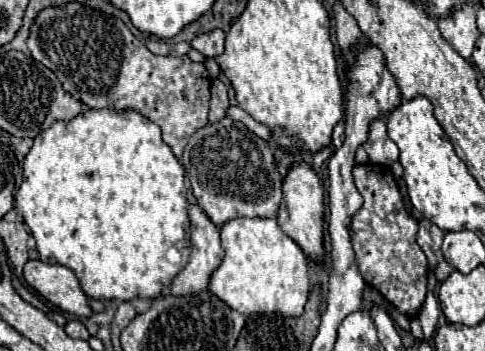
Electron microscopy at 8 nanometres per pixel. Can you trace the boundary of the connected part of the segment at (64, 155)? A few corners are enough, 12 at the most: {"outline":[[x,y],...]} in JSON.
{"outline":[[134,110],[34,138],[16,210],[88,298],[184,268],[184,168]]}

